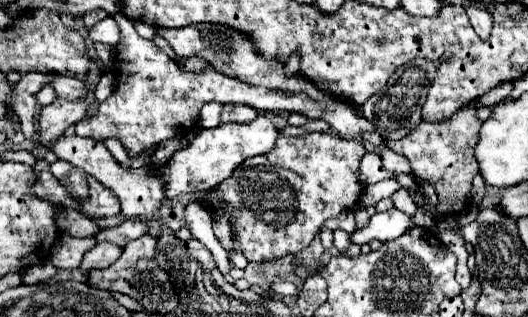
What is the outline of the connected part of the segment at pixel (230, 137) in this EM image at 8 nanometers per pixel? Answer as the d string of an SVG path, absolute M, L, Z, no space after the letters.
M258 116L250 124L222 124L210 130L200 130L188 148L174 152L168 162L156 166L156 174L164 180L164 196L174 198L178 194L214 190L222 180L230 178L236 166L240 166L246 158L272 150L276 138L278 130L268 116Z

